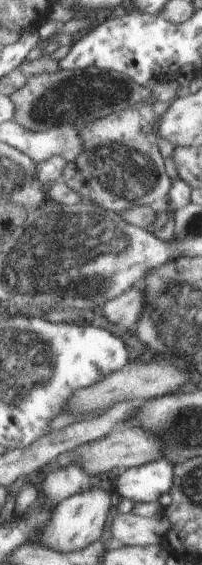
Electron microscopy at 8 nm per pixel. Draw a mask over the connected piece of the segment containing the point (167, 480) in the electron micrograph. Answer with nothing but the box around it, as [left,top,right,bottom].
[116,457,177,504]

